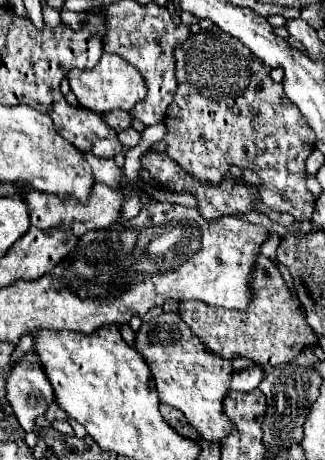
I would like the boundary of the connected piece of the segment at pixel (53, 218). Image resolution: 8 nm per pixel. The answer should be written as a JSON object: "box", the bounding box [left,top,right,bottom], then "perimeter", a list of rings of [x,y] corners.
{"box":[26,183,126,237],"perimeter":[[[96,183],[92,187],[92,197],[88,203],[80,203],[76,199],[58,199],[56,195],[46,195],[40,193],[36,189],[26,193],[26,201],[30,207],[30,217],[32,217],[32,225],[40,227],[40,229],[48,229],[48,227],[62,227],[66,231],[70,231],[76,237],[82,237],[88,231],[98,231],[98,229],[106,229],[112,223],[116,223],[120,219],[122,213],[122,203],[126,201],[126,195],[122,189],[108,189],[108,185],[100,185]]]}

